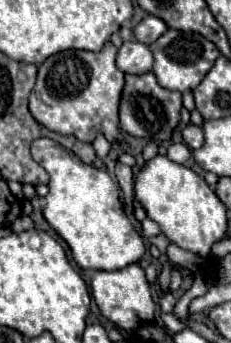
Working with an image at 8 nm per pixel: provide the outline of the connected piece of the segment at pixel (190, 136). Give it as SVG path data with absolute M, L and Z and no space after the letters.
M188 124L188 126L182 130L182 136L184 136L184 142L186 142L190 148L194 148L194 150L198 150L198 148L204 144L204 132L202 132L200 126Z

